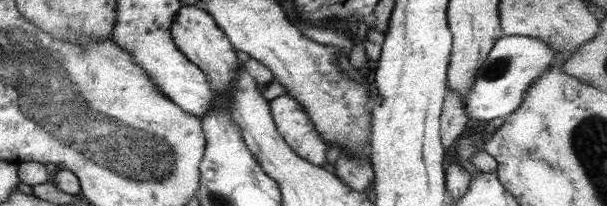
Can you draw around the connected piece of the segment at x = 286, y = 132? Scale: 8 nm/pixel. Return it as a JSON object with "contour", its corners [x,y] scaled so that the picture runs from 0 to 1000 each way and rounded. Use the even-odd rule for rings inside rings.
{"contour":[[[476,456],[443,490],[456,636],[476,714],[507,791],[529,811],[539,786],[540,694],[527,670],[501,519]]]}

